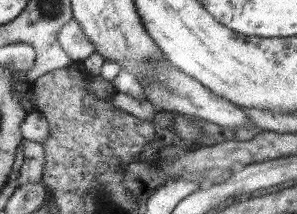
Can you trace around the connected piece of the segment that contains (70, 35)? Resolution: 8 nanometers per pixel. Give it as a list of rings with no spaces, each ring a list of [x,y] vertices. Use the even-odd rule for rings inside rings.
[[[70,19],[58,29],[55,39],[72,62],[81,62],[95,51],[95,46],[86,38],[85,32],[82,32],[74,19]]]

